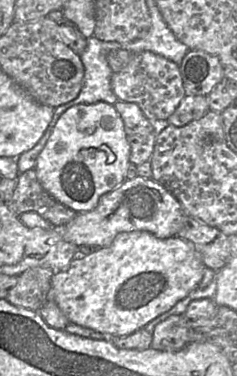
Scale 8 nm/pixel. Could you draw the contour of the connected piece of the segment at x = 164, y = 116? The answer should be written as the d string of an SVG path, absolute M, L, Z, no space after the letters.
M150 51L133 53L124 68L113 73L111 88L118 100L138 105L152 123L167 120L186 95L179 65Z

